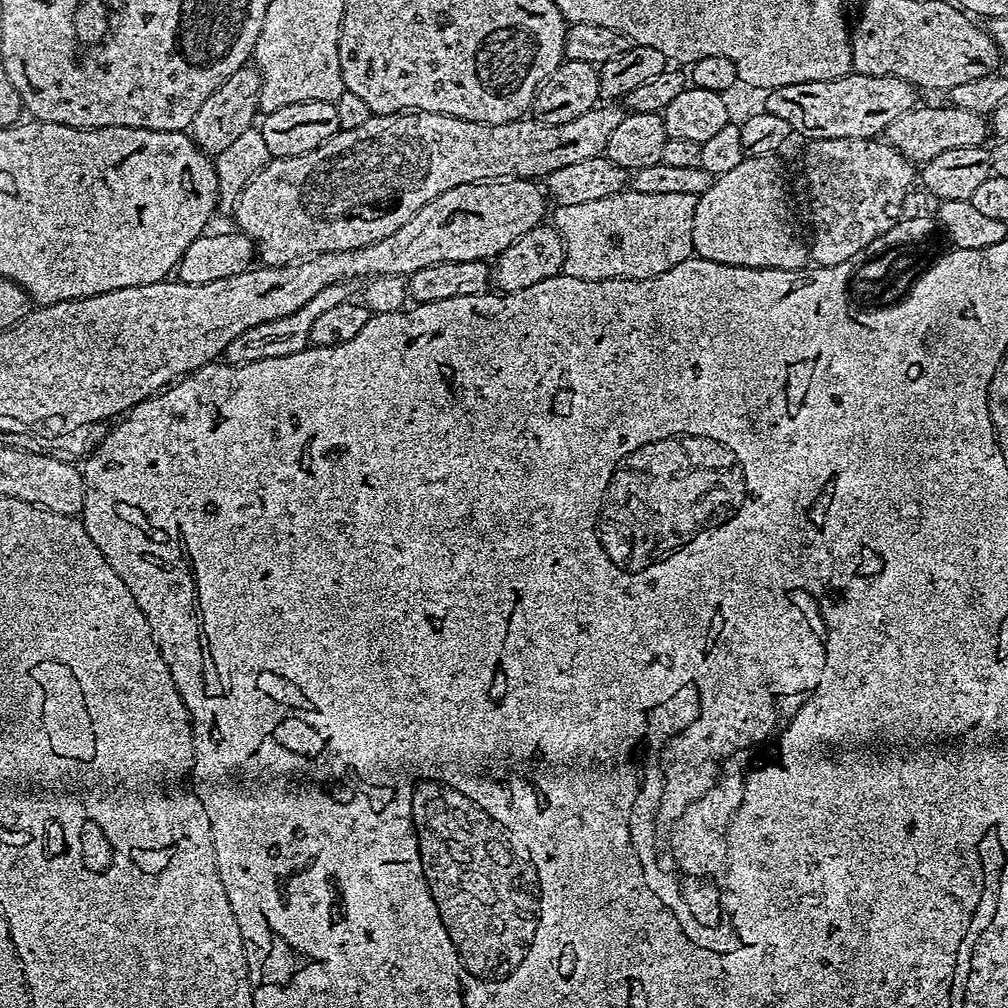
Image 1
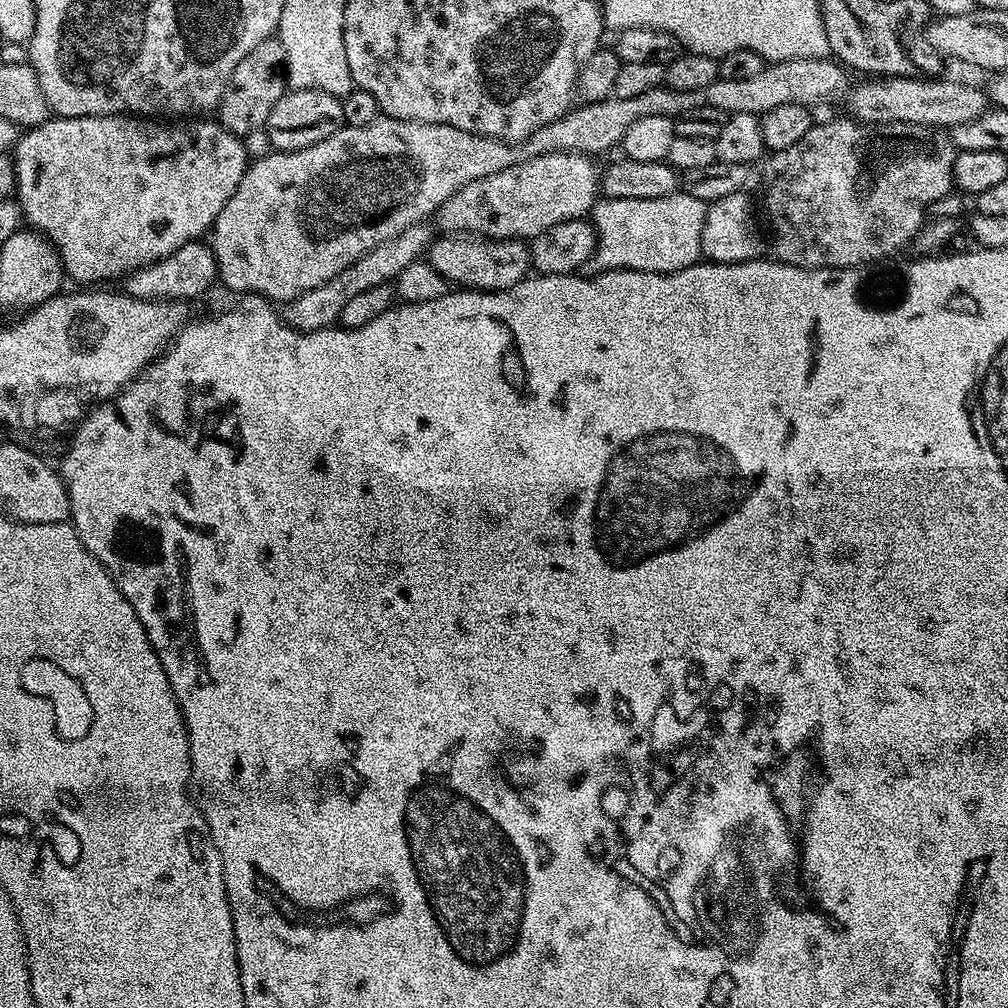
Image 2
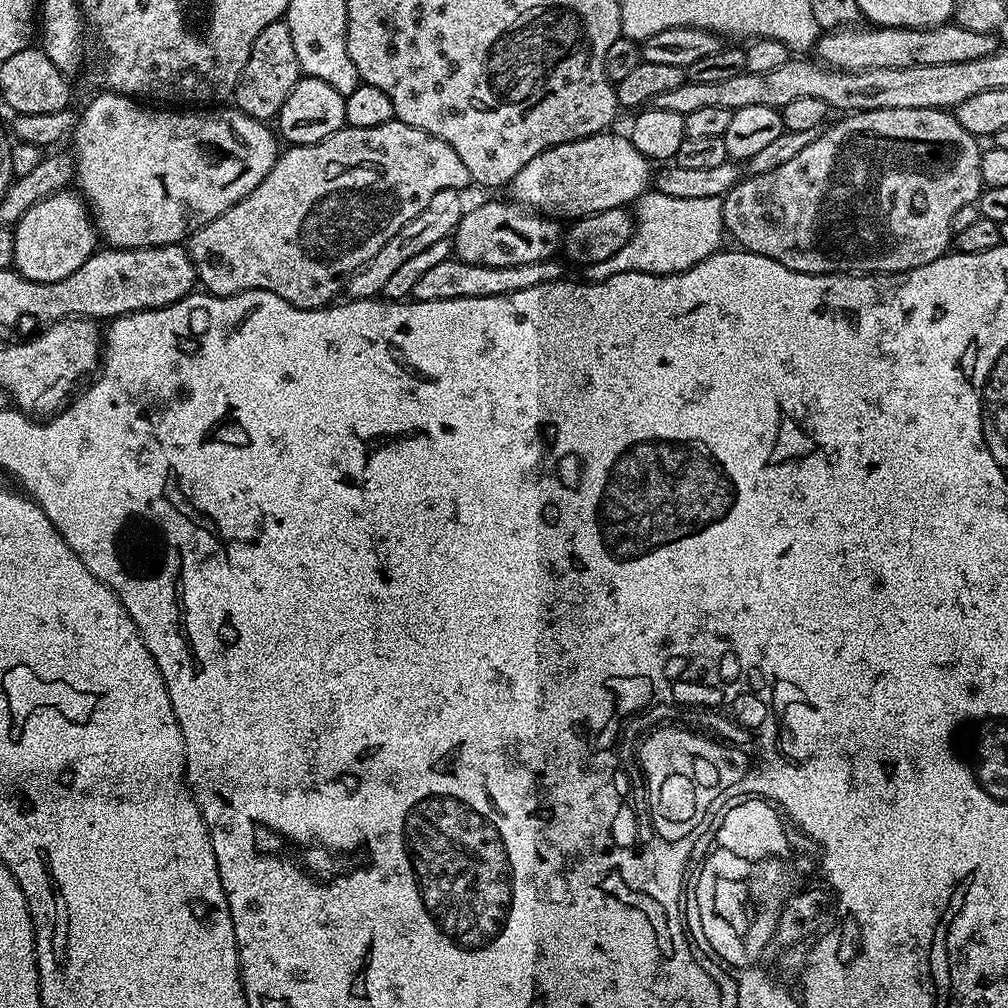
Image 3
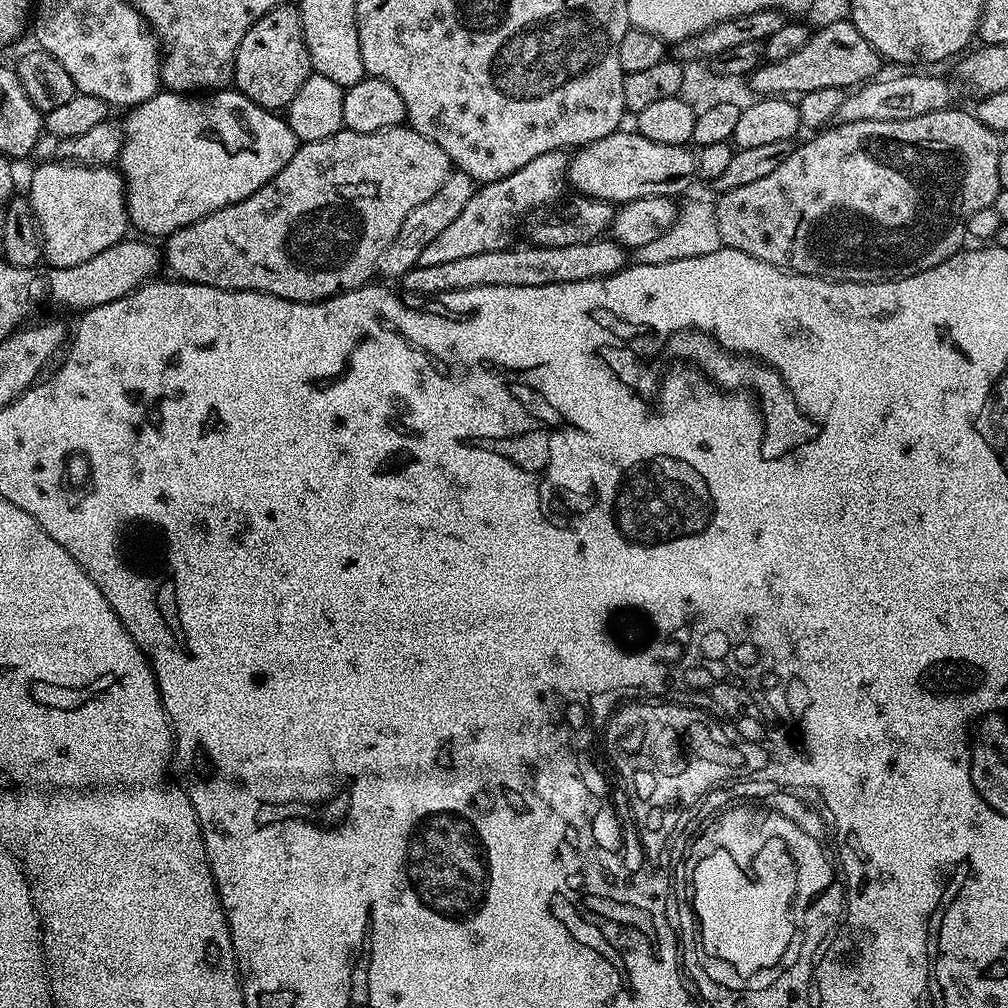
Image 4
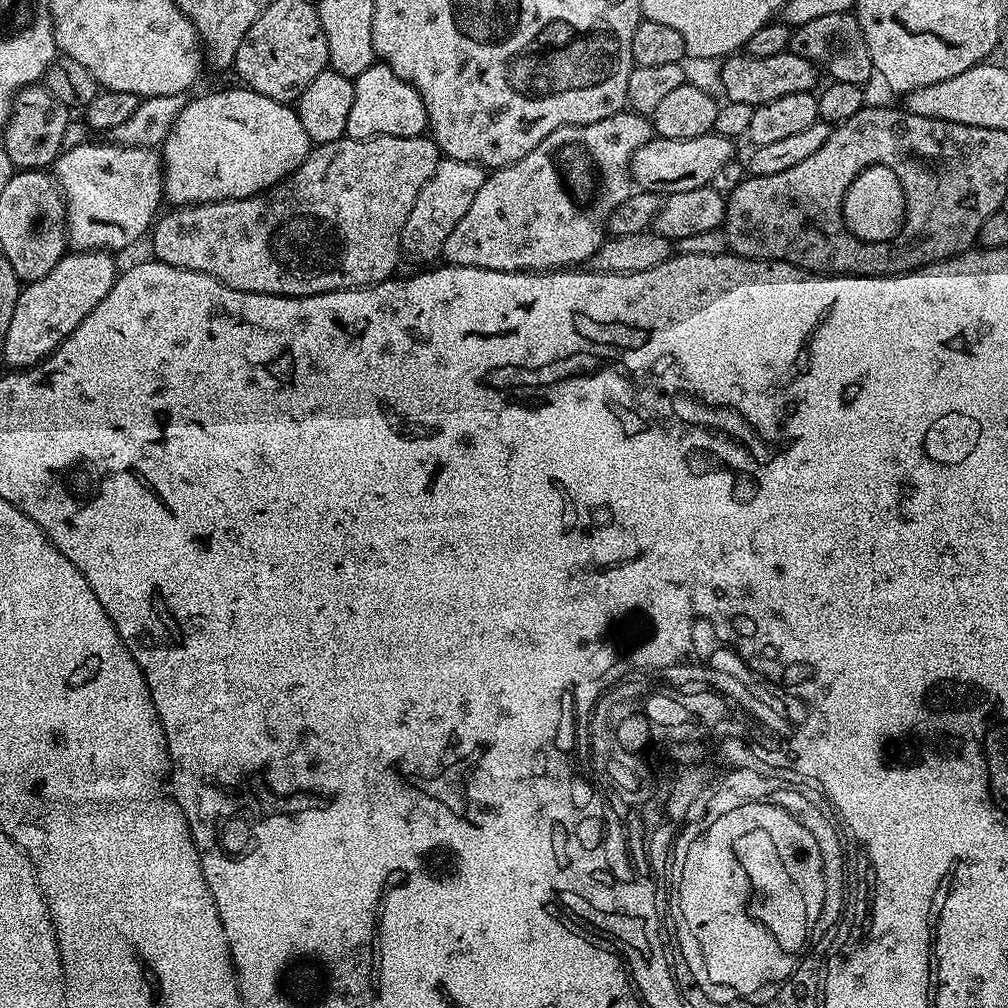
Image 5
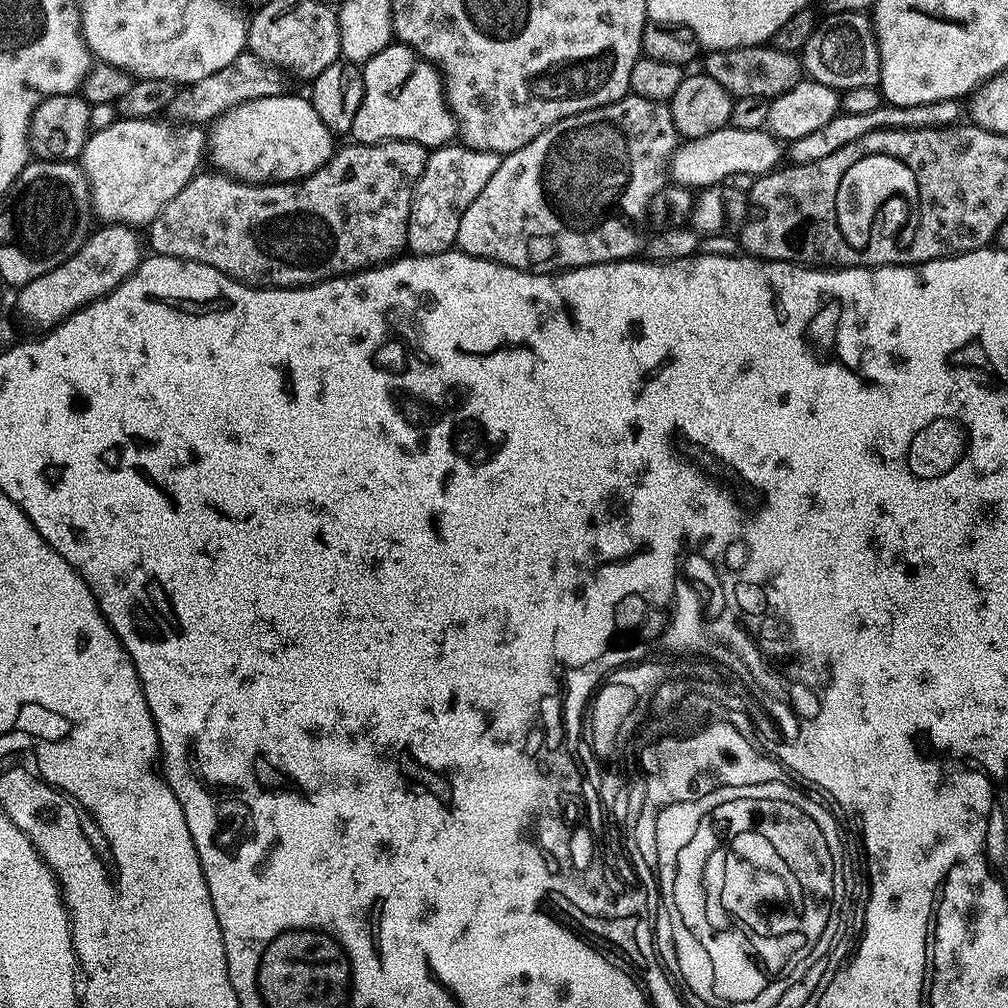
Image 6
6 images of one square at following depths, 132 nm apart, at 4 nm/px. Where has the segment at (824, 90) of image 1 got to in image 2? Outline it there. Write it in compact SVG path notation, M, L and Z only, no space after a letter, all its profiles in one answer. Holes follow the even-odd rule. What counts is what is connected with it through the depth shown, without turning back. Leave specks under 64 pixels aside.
M911 75L893 76L891 78L876 78L870 84L860 84L847 93L848 100L847 115L861 124L892 124L902 122L903 124L921 124L927 128L937 130L951 130L957 128L962 122L970 122L988 111L990 101L988 93L983 87L975 88L972 84L963 84L960 80L932 80L936 78L916 78L912 80Z

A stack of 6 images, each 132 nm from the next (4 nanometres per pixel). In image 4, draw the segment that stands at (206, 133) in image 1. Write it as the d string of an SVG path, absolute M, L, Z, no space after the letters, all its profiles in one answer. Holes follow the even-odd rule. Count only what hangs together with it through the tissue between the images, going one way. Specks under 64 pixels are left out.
M282 2L274 10L262 14L262 18L246 30L246 38L242 38L242 46L238 46L236 55L234 88L258 106L284 110L311 72L300 9L295 3Z

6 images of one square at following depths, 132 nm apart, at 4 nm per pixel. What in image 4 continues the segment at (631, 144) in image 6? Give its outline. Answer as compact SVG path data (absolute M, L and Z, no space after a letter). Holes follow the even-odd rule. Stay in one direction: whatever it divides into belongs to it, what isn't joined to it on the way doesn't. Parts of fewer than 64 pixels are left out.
M563 151L547 152L534 158L534 162L526 162L522 170L477 187L470 202L466 202L462 209L462 214L458 214L458 218L454 218L454 222L450 222L450 226L446 226L446 230L442 230L442 234L438 234L438 238L434 238L426 250L422 250L419 264L438 266L442 262L466 258L470 254L486 254L486 250L509 247L523 216L531 217L537 210L547 209L551 200L559 201L565 195L564 184L566 186L570 160L564 156L567 155Z

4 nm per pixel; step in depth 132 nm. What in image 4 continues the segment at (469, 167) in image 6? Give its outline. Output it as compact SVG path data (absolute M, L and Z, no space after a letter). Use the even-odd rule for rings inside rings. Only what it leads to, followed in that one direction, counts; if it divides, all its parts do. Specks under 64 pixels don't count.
M456 170L449 174L434 198L426 198L422 206L410 210L410 218L406 218L406 222L402 222L402 230L398 230L398 238L394 238L394 242L390 242L390 246L382 254L379 275L399 278L416 267L422 250L426 250L426 246L430 246L430 242L434 242L434 238L438 238L438 234L442 234L442 230L446 230L446 226L450 226L450 222L454 222L458 214L462 214L462 209L466 202L470 202L473 191L474 181L466 173Z

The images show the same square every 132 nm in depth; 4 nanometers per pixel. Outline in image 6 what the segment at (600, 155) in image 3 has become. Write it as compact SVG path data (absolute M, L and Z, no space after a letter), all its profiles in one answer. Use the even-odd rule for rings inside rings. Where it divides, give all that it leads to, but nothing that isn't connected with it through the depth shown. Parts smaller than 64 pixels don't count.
M729 126L714 130L714 134L706 134L702 138L684 140L671 162L670 176L675 183L693 190L703 190L711 184L722 184L724 179L735 173L764 176L781 163L780 148L781 141L764 128L738 130Z

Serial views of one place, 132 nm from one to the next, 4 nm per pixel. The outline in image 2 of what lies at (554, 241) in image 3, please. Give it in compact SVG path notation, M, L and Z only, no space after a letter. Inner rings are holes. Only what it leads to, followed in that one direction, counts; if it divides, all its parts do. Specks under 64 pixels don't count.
M440 234L433 239L428 245L426 259L430 266L434 266L434 270L438 270L438 274L442 274L442 278L446 278L449 285L455 286L460 290L475 290L478 292L501 292L502 290L510 290L514 286L518 286L518 282L528 279L530 269L532 268L532 253L529 245L523 240L490 240L482 236L473 236L471 234Z

